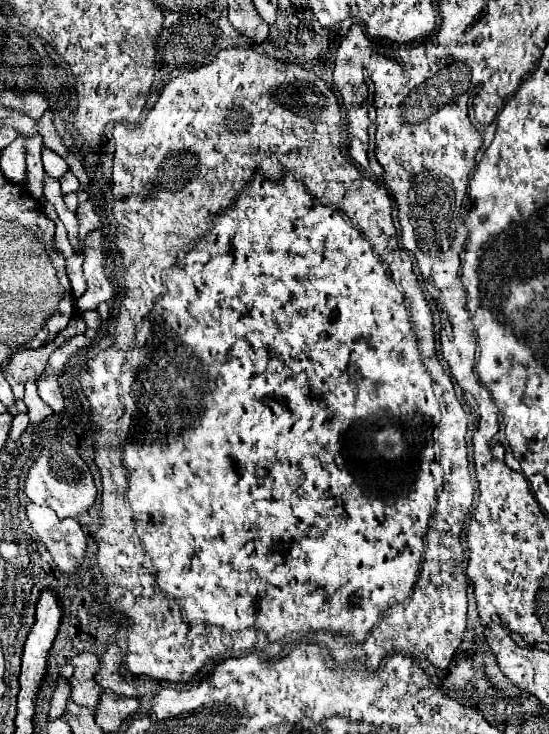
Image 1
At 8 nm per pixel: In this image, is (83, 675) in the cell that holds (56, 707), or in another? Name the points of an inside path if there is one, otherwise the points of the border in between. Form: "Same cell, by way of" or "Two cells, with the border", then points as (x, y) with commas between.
Two cells, with the border (68, 661), (69, 666), (72, 666), (74, 668), (74, 672), (72, 673), (72, 676), (69, 680), (69, 686), (71, 689), (70, 700)

